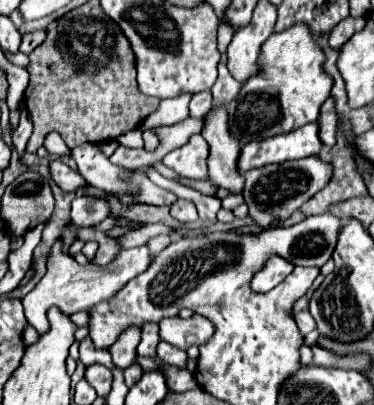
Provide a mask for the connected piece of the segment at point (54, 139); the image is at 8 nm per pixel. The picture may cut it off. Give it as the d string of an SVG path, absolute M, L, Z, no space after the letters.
M50 133L44 139L44 147L50 155L70 155L70 149L66 147L66 143L62 141L62 137L58 133Z

